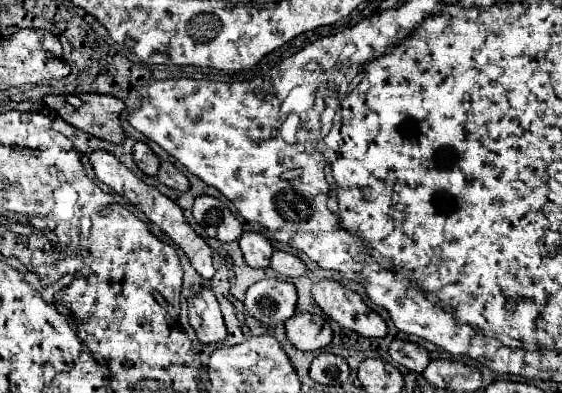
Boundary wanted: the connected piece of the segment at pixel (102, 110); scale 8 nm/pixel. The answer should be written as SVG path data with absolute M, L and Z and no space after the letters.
M85 93L81 95L83 105L73 107L65 95L47 95L45 103L51 107L59 117L63 117L73 127L91 133L93 137L111 141L115 145L121 145L125 139L125 133L119 123L119 115L125 109L125 103L111 95L99 95L99 93Z

